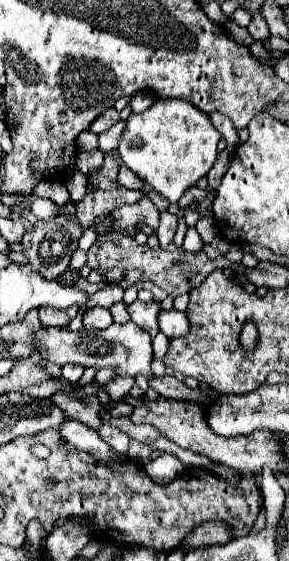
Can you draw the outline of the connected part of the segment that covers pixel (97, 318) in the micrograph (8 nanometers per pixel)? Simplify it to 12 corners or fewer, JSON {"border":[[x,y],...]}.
{"border":[[104,307],[84,313],[86,329],[106,329],[114,323]]}

